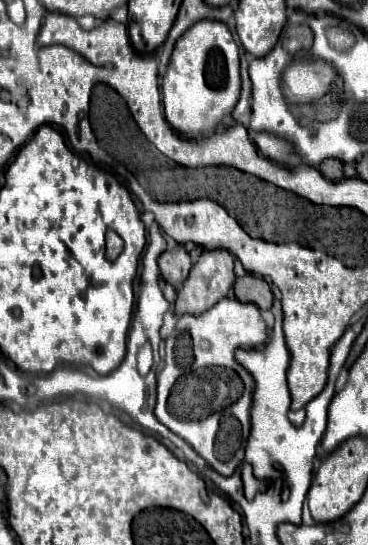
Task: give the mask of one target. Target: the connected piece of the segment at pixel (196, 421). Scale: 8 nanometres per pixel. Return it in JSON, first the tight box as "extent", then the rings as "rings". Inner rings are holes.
{"extent":[157,298,267,476],"rings":[[[223,298],[199,316],[181,316],[165,342],[165,356],[157,368],[157,420],[181,436],[217,474],[231,476],[243,462],[249,438],[249,410],[253,378],[235,360],[237,348],[261,348],[267,326],[255,304]],[[231,414],[235,418],[223,418]]]}

